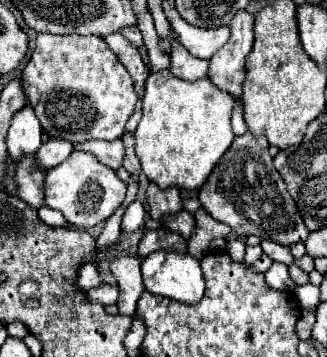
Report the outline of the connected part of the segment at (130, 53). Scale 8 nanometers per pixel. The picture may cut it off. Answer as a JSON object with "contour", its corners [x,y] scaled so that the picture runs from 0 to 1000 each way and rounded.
{"contour":[[[349,92],[336,104],[318,109],[324,126],[361,154],[361,165],[379,176],[379,188],[391,193],[391,204],[404,210],[410,221],[410,249],[416,261],[434,272],[440,266],[440,232],[446,232],[446,216],[453,216],[453,199],[446,199],[446,182],[434,171],[434,160],[422,154],[422,143],[410,137],[410,126],[398,126],[367,92]]]}

